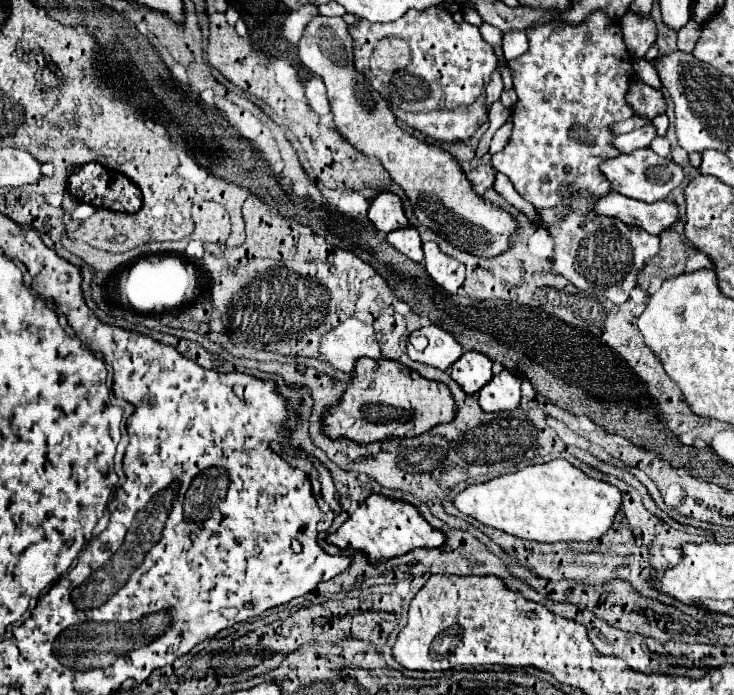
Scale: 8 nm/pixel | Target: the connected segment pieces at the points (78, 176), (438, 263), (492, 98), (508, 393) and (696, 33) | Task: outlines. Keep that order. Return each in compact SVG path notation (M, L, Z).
M95 162L77 166L71 172L67 192L79 202L113 212L137 212L143 204L141 190L129 178Z
M423 242L423 252L423 264L429 276L447 292L457 292L465 280L465 266L459 260L445 256L435 242Z
M495 72L493 78L491 78L491 82L489 82L489 86L487 86L487 100L485 100L487 102L487 108L491 108L491 104L499 100L501 90L503 90L503 82L501 82L499 72Z
M501 370L479 390L479 406L485 412L515 410L521 400L521 380L509 370Z
M693 19L680 30L680 48L679 50L685 53L692 53L694 47L700 37L701 26Z

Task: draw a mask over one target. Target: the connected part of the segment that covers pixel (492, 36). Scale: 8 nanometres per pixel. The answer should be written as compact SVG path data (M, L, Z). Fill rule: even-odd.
M483 22L483 24L479 26L479 32L481 32L483 40L485 40L485 42L489 42L491 46L501 46L501 36L499 36L499 30L495 30L491 24Z

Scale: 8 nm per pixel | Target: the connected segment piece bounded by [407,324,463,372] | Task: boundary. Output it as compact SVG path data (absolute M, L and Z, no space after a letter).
M425 326L419 330L419 334L423 334L429 340L429 346L425 350L415 350L411 346L411 342L407 344L409 348L409 356L415 362L439 368L439 370L449 370L453 366L453 362L457 362L463 356L463 348L461 344L445 330L441 330L439 326Z

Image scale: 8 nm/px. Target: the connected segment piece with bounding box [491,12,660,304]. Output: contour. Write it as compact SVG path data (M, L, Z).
M593 12L587 22L579 26L563 24L561 28L549 22L539 28L529 28L527 36L529 50L509 62L513 70L513 88L519 98L513 106L513 134L507 146L491 156L491 164L513 182L515 190L527 202L537 206L541 228L551 234L555 244L553 272L565 276L579 290L599 290L605 298L615 300L615 304L623 304L631 288L635 288L637 274L645 260L659 252L660 237L593 212L593 200L611 192L611 184L599 172L599 164L619 154L619 150L611 146L613 134L609 126L631 118L625 94L633 78L633 68L627 68L627 64L633 64L633 60L627 60L629 50L623 42L621 24L619 20L607 18L603 12Z

